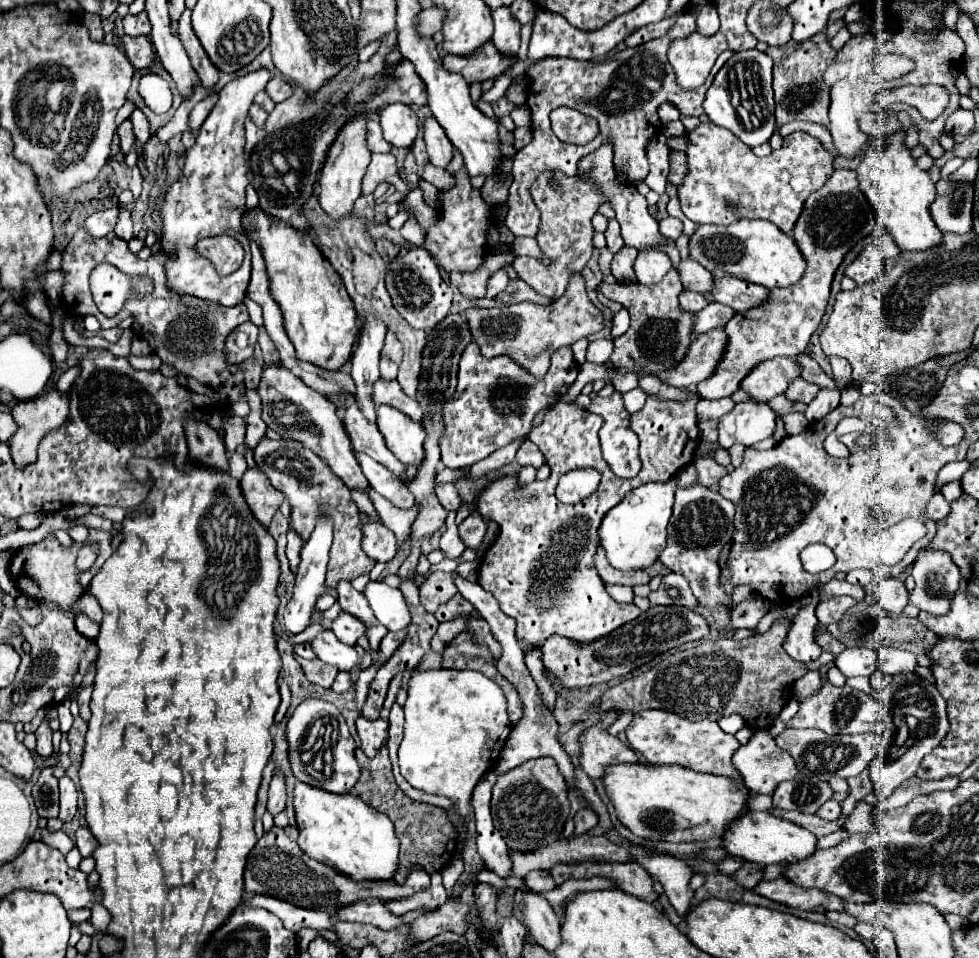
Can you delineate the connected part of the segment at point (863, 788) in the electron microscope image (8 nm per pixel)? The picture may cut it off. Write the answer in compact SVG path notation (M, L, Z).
M866 768L866 770L862 770L862 774L858 774L858 776L850 778L850 780L848 780L848 786L850 786L849 795L841 802L842 814L844 816L848 816L848 814L852 812L852 808L854 808L854 802L856 802L856 800L860 800L860 798L864 798L864 796L868 796L868 794L872 792L870 770Z

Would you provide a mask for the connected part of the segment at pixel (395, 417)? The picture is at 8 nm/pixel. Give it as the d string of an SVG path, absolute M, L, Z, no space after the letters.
M390 404L378 406L376 420L378 420L378 430L386 440L386 446L396 454L396 458L406 466L408 464L420 466L424 454L422 442L426 438L424 428Z

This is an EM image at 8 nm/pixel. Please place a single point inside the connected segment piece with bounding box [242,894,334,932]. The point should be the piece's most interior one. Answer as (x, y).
(293, 917)

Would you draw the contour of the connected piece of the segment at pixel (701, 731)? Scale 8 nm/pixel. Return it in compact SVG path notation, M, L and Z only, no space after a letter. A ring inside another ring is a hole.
M642 710L634 716L626 728L626 738L634 750L638 750L650 764L678 764L696 772L708 772L742 780L738 770L732 766L732 756L740 748L734 734L726 734L714 720L688 720L666 710Z

